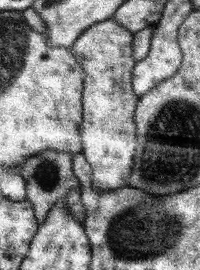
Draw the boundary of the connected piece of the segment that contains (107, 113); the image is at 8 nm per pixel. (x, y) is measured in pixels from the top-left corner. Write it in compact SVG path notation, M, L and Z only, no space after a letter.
M113 18L96 22L84 30L76 42L68 48L84 71L83 80L83 121L81 124L82 154L92 168L92 184L102 190L128 187L128 179L136 156L137 128L134 113L139 97L133 93L132 71L137 63L132 58L134 33L120 26Z

